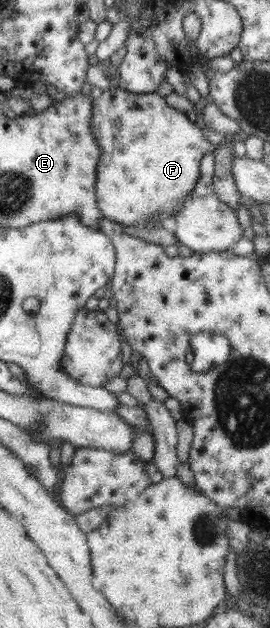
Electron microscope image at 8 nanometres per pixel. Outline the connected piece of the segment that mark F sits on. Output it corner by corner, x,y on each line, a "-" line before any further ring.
111,86
93,100
91,131
101,150
96,165
96,206
114,222
126,226
154,226
175,216
186,200
192,197
198,178
200,160
206,152
214,151
202,129
192,123
186,113
170,107
157,93
132,93

